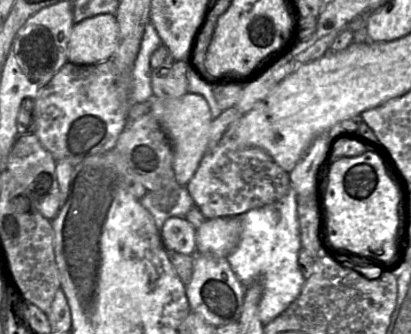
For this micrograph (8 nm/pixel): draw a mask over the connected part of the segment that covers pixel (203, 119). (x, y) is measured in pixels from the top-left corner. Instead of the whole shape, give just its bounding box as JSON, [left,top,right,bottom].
[150,92,213,187]

